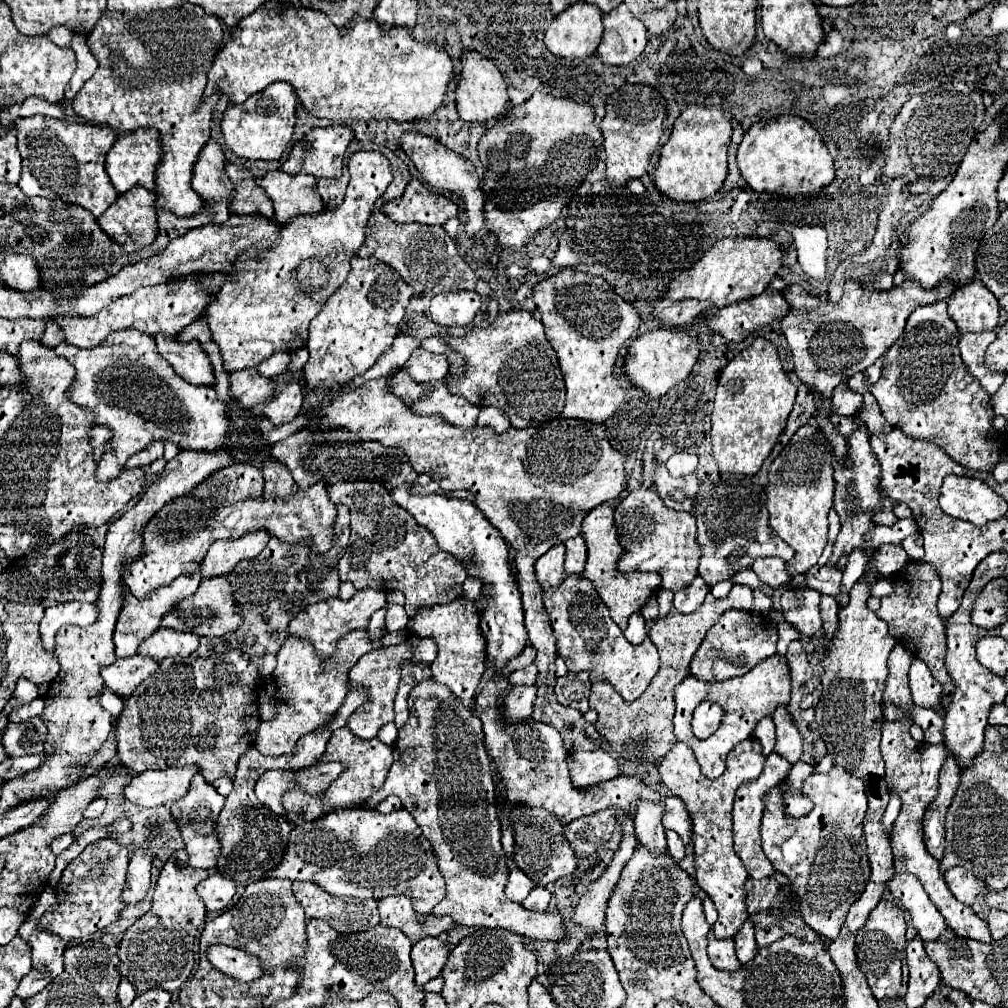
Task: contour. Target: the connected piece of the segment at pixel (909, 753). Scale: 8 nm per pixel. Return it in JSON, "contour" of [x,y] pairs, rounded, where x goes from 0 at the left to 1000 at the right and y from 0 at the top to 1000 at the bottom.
{"contour":[[[897,711],[891,715],[877,715],[875,717],[875,751],[879,755],[879,777],[885,787],[889,787],[895,793],[895,803],[893,809],[885,820],[883,834],[885,834],[885,846],[887,846],[887,864],[889,868],[893,866],[905,866],[921,886],[923,894],[931,900],[935,910],[938,912],[940,920],[960,932],[968,932],[974,936],[982,936],[982,924],[978,914],[974,914],[964,900],[948,894],[948,890],[940,884],[940,878],[937,876],[937,870],[931,864],[931,854],[921,848],[917,832],[915,832],[915,813],[931,787],[931,767],[935,763],[935,757],[938,753],[938,743],[935,739],[921,739],[921,737],[911,737],[903,729],[903,721],[907,719],[905,713]]]}

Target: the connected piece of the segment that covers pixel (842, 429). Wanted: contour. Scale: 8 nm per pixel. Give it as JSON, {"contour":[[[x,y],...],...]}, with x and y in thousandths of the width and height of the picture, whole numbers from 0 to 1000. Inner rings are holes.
{"contour":[[[825,410],[823,416],[825,416],[825,422],[829,422],[827,426],[829,426],[833,432],[837,432],[837,434],[839,434],[843,428],[849,426],[849,420],[847,420],[845,414],[831,414],[831,412]]]}

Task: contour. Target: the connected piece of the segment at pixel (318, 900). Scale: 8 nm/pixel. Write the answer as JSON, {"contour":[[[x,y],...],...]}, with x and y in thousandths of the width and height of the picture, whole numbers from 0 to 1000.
{"contour":[[[292,874],[290,876],[290,884],[294,894],[302,900],[304,904],[304,912],[321,912],[325,914],[327,920],[331,920],[337,926],[357,926],[357,924],[365,924],[369,920],[375,918],[375,902],[373,902],[373,894],[371,892],[337,892],[331,890],[327,886],[323,886],[319,880],[315,880],[310,874]]]}

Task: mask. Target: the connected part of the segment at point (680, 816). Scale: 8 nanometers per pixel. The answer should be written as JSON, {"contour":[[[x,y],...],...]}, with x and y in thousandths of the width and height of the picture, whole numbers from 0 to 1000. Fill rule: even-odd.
{"contour":[[[647,791],[651,795],[655,795],[659,799],[659,820],[661,822],[669,822],[677,832],[679,836],[683,838],[685,836],[685,820],[687,820],[687,814],[685,814],[685,809],[679,801],[679,795],[673,793],[673,791]]]}

